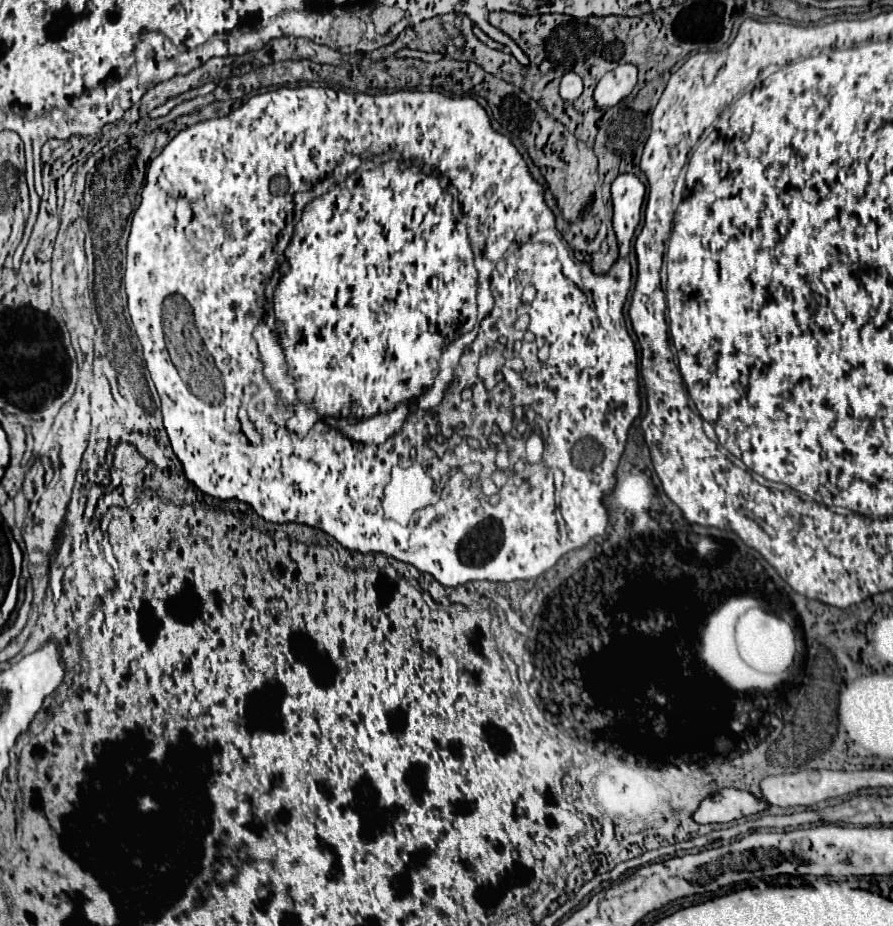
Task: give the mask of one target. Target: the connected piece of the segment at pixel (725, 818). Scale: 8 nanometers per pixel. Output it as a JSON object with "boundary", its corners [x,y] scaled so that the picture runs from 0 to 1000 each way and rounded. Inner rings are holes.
{"boundary":[[[810,851],[798,860],[792,860],[776,877],[774,883],[781,890],[821,888],[832,881],[841,881],[854,873],[857,873],[857,866],[848,864],[843,857],[825,851]]]}

